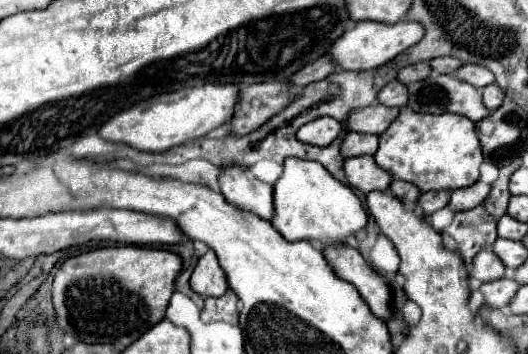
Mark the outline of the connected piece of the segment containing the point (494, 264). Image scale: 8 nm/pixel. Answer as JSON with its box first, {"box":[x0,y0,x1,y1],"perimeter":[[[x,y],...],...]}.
{"box":[469,249,505,283],"perimeter":[[[485,249],[485,251],[481,251],[481,253],[475,255],[473,269],[471,269],[469,277],[479,279],[481,283],[487,283],[487,281],[501,279],[503,275],[505,275],[505,265],[501,263],[501,259],[493,251]]]}

